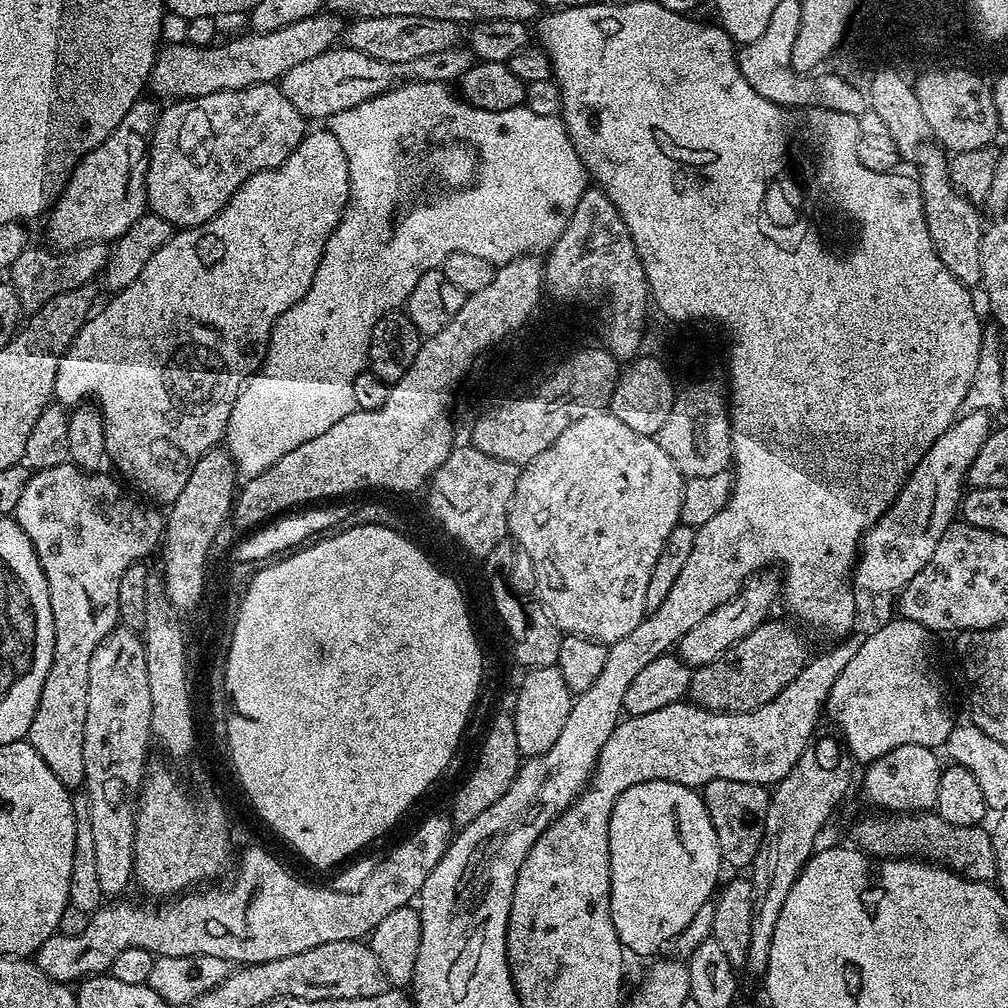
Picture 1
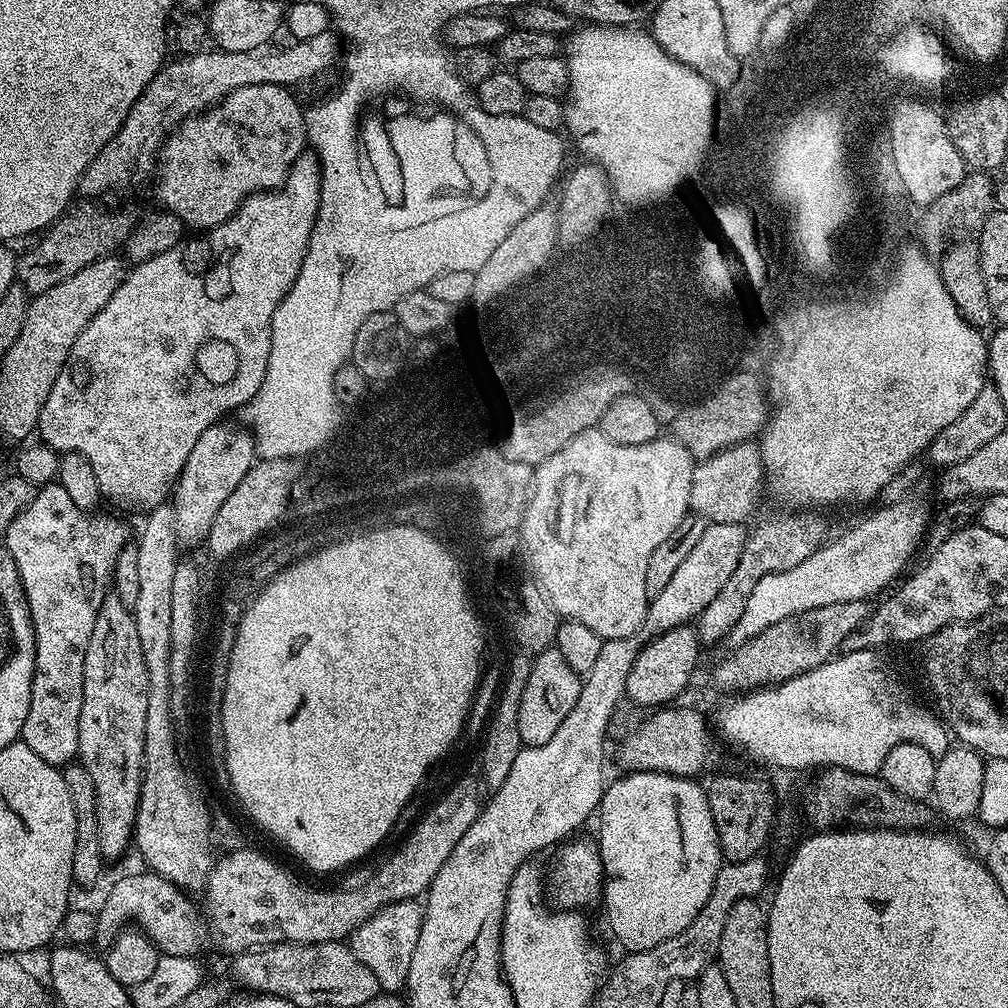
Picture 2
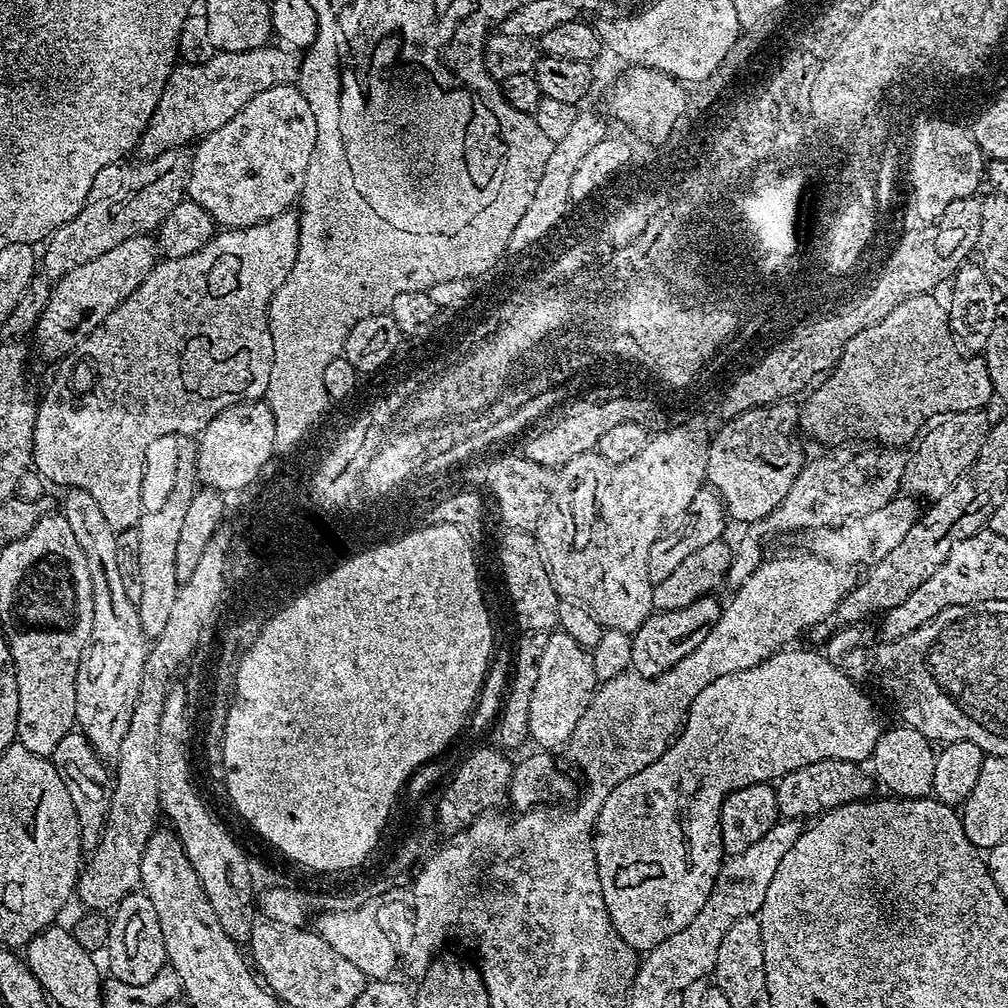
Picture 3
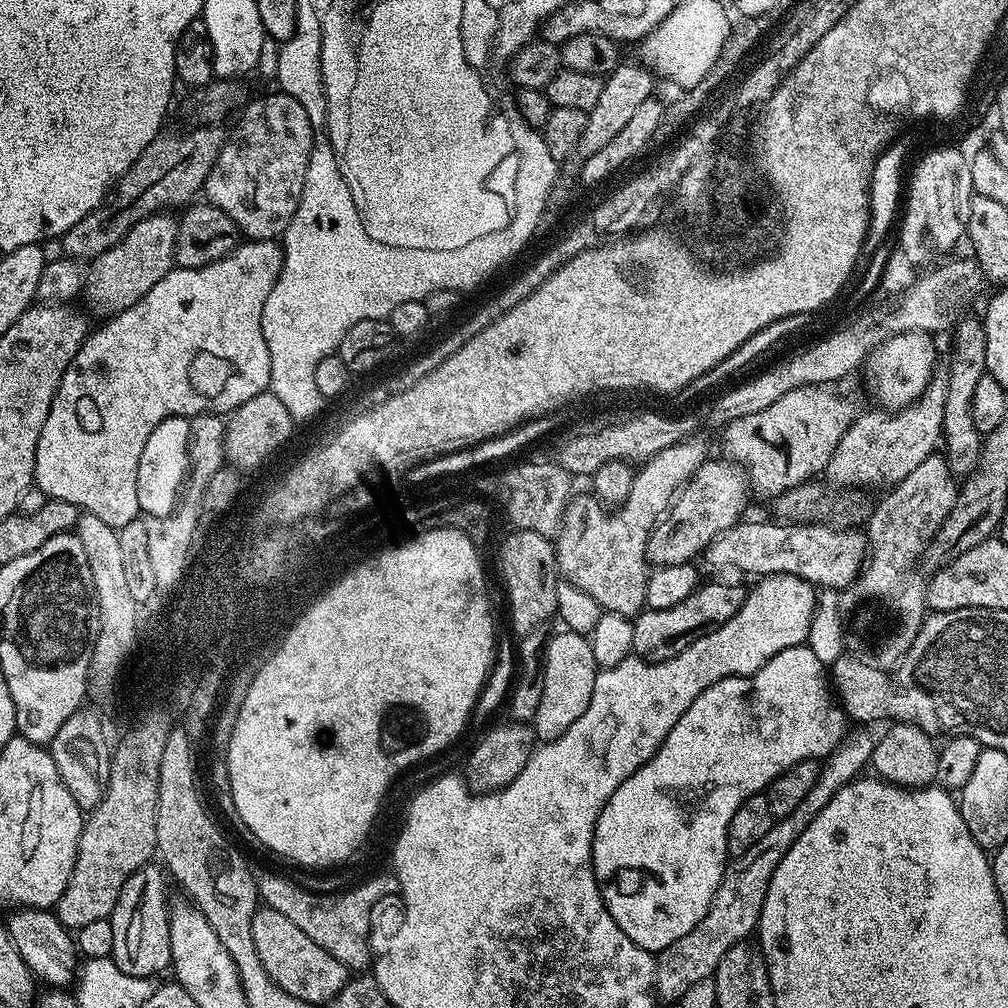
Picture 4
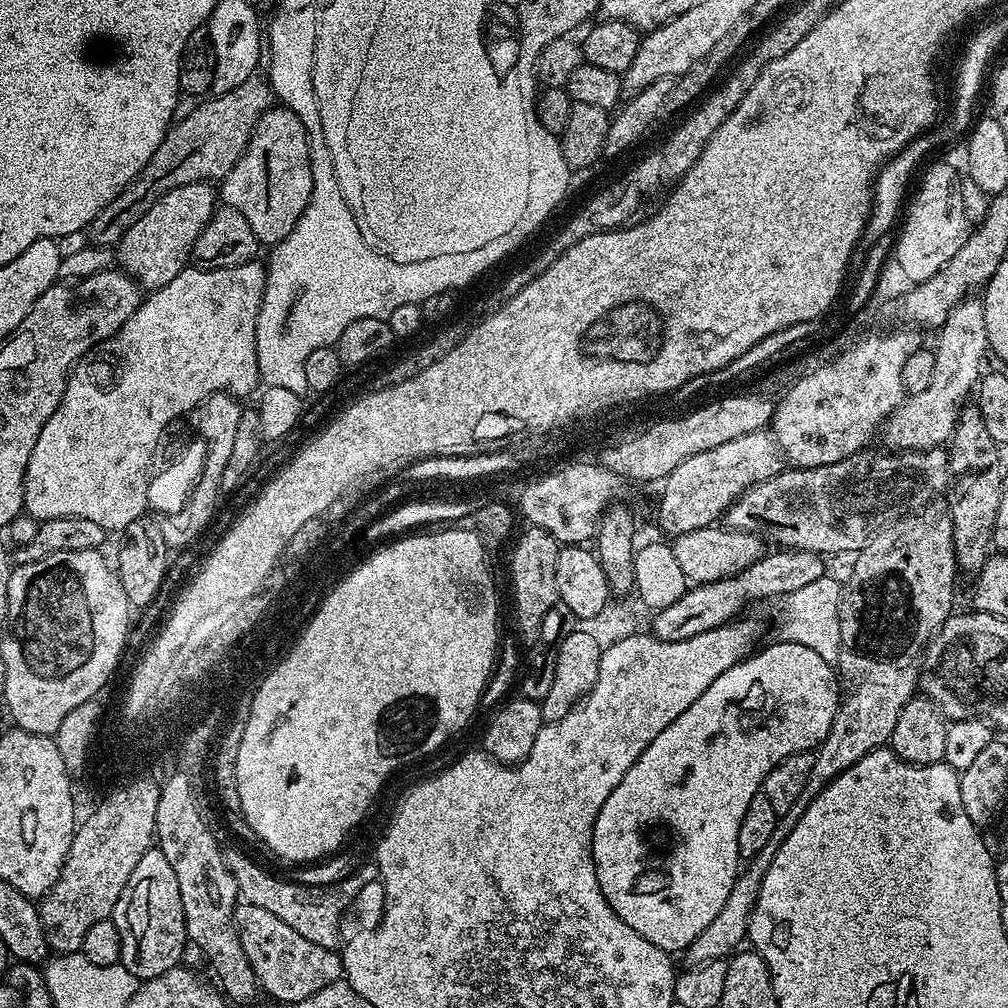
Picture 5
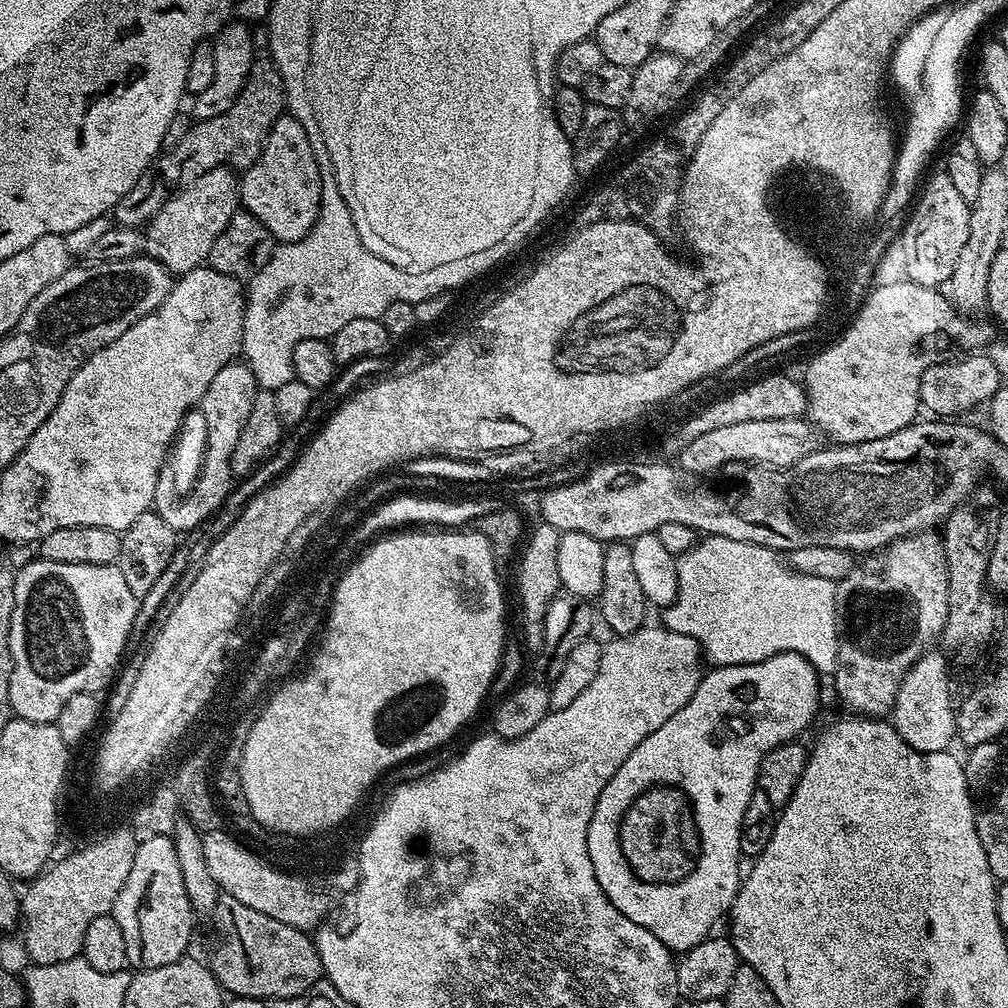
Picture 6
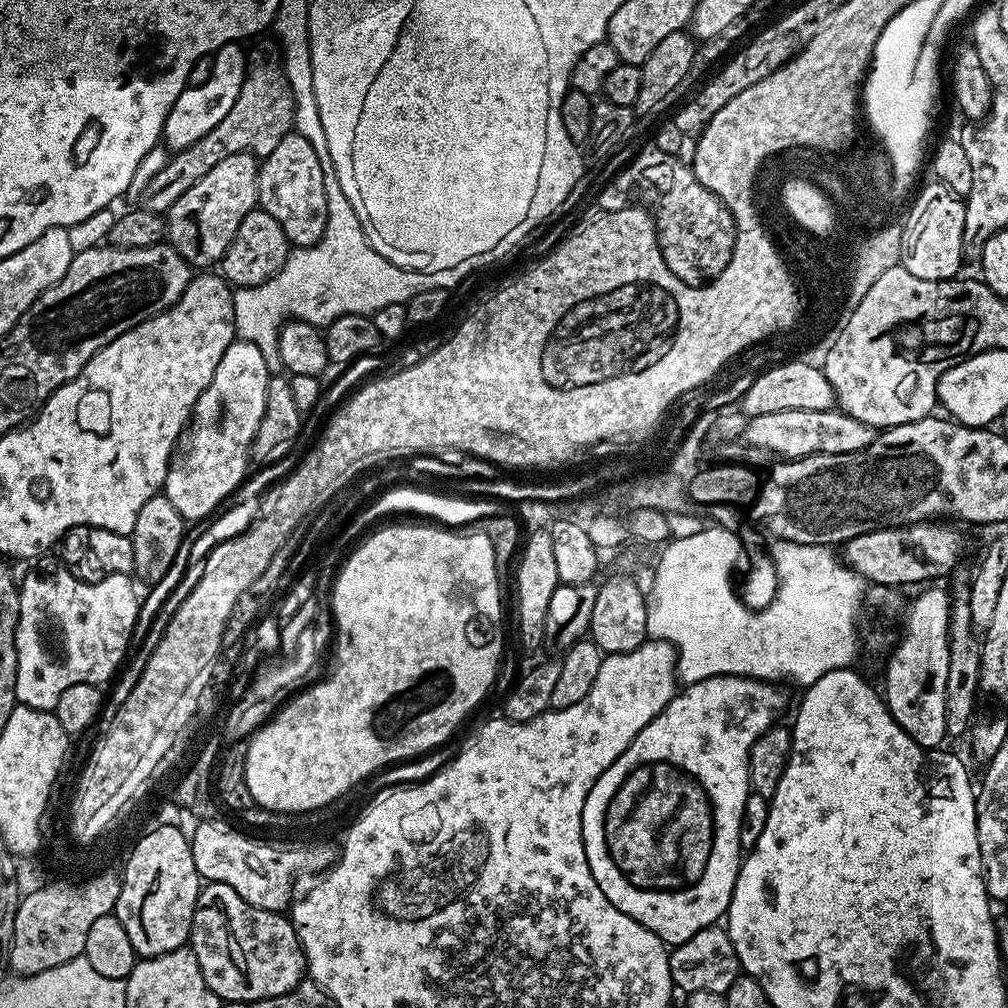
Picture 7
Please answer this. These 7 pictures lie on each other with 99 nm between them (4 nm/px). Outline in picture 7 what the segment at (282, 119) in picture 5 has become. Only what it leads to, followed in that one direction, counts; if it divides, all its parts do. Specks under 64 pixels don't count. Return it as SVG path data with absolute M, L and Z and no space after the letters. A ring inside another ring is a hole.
M293 130L270 150L270 154L260 160L258 174L258 204L270 218L282 226L289 245L298 248L314 246L326 230L326 182L322 182L322 166L314 146Z

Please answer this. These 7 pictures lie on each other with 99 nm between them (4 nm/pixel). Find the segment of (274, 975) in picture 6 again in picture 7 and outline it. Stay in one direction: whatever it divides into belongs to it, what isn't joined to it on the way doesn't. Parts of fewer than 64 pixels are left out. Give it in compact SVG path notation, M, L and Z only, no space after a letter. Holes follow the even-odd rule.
M208 882L201 887L192 919L190 947L194 958L198 958L206 986L222 1002L233 1000L236 1004L250 1006L256 1000L278 998L299 988L306 976L304 951L291 919L284 912L258 910L258 906L250 906L246 898L225 884Z

